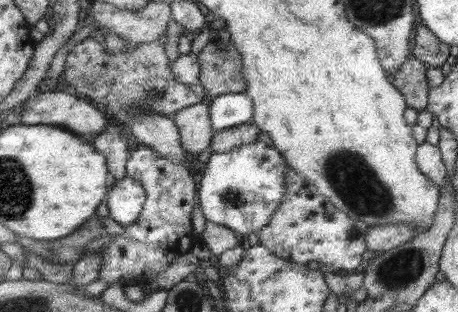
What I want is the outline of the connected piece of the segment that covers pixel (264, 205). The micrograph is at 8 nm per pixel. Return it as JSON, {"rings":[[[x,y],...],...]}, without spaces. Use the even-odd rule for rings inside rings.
{"rings":[[[256,140],[251,144],[240,144],[226,153],[211,153],[197,180],[197,194],[195,196],[205,221],[209,221],[230,228],[240,236],[246,238],[250,232],[258,232],[262,226],[268,224],[271,213],[278,207],[282,199],[284,170],[287,168],[282,154],[272,147],[267,147]]]}

